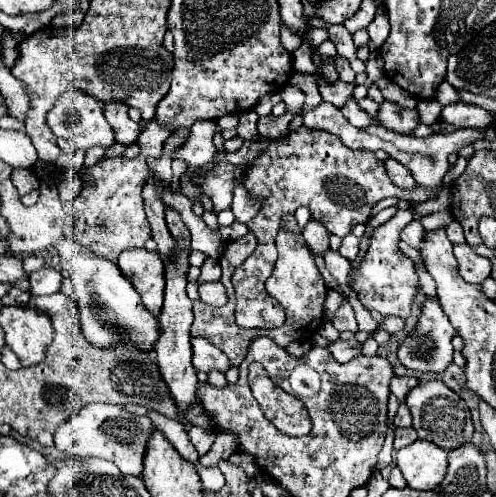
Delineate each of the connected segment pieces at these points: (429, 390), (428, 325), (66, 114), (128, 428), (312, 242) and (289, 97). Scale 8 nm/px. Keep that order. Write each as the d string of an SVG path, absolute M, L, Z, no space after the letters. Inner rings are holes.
M429 380L429 382L419 382L409 394L405 404L411 410L413 416L413 428L417 430L421 440L429 440L437 444L443 450L453 450L467 442L475 428L471 422L471 414L463 400L459 398L457 392L453 392L449 386L445 386L441 380Z
M427 300L417 328L399 346L399 352L397 352L399 362L405 368L415 368L419 372L443 372L451 364L451 356L453 356L451 338L453 336L455 336L455 328L451 326L447 314L441 310L441 304L437 300Z
M75 88L67 90L57 100L55 108L47 114L47 124L55 136L67 138L75 148L83 148L83 150L89 150L95 146L109 148L115 142L113 130L109 130L109 122L105 120L105 114L103 114L103 104L97 102L95 98L89 98L87 94L77 94Z
M87 404L57 428L55 448L77 458L103 458L117 464L121 474L139 476L151 430L153 424L147 416L133 416L117 404Z
M311 218L307 222L307 226L303 228L303 238L313 252L321 254L329 248L329 230L325 226L321 226L321 222L317 222L315 218Z
M285 84L285 86L281 88L281 98L283 98L283 102L285 102L287 110L297 114L297 112L301 112L301 108L303 108L303 102L305 102L305 92L303 92L303 90L299 90L297 86Z

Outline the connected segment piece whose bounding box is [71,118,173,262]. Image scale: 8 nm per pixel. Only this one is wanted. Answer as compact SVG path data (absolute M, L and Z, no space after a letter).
M153 118L137 139L141 153L133 160L103 158L95 166L87 168L81 178L81 192L71 202L73 218L73 238L81 246L91 248L95 254L117 262L119 254L129 248L141 248L151 236L151 226L141 202L141 182L147 178L147 156L161 156L163 142L173 133L171 126L160 126Z

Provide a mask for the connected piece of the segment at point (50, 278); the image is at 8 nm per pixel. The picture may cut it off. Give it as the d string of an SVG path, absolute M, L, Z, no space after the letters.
M43 268L29 276L29 284L31 284L33 296L49 296L49 294L61 292L63 276L59 272L55 272L53 268Z

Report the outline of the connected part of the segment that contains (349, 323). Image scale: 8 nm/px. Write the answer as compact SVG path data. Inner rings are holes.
M345 302L339 312L335 314L335 318L331 320L333 326L339 330L339 332L345 332L345 330L351 330L351 332L357 332L357 320L355 320L355 312L351 308L349 302Z

